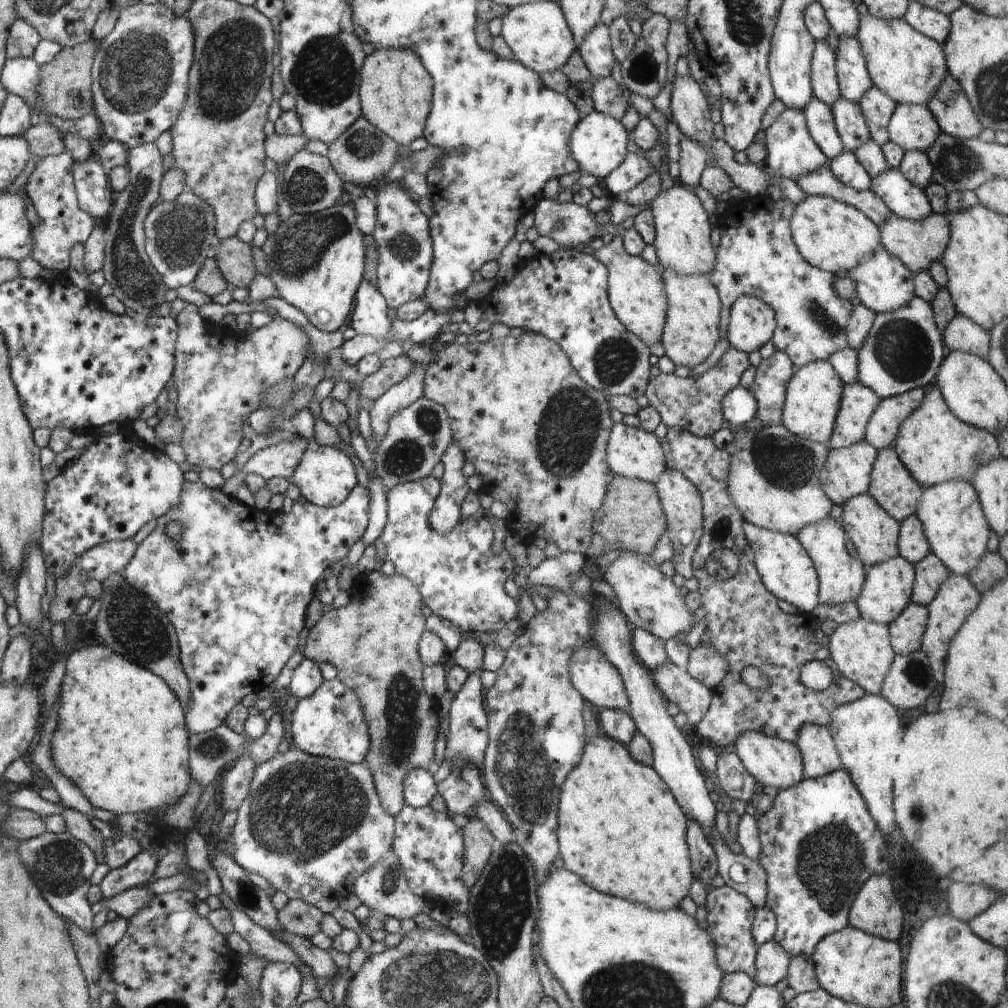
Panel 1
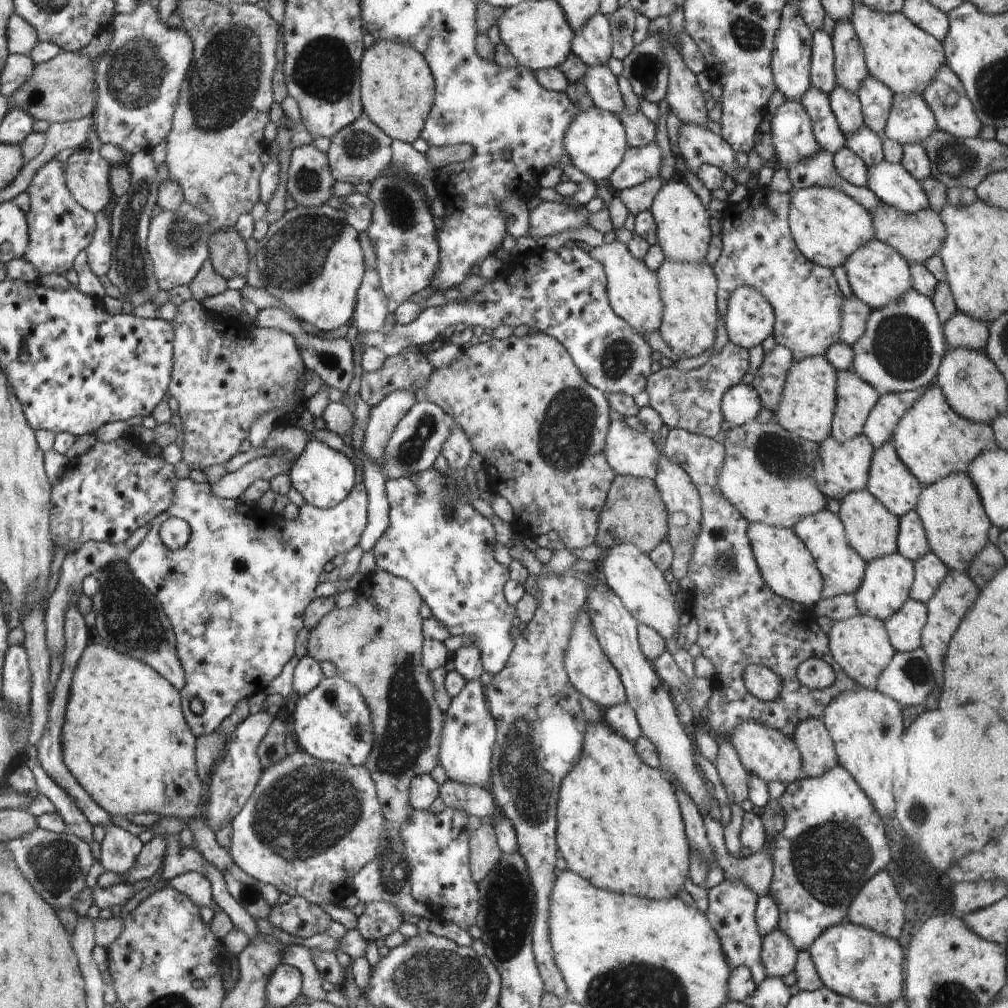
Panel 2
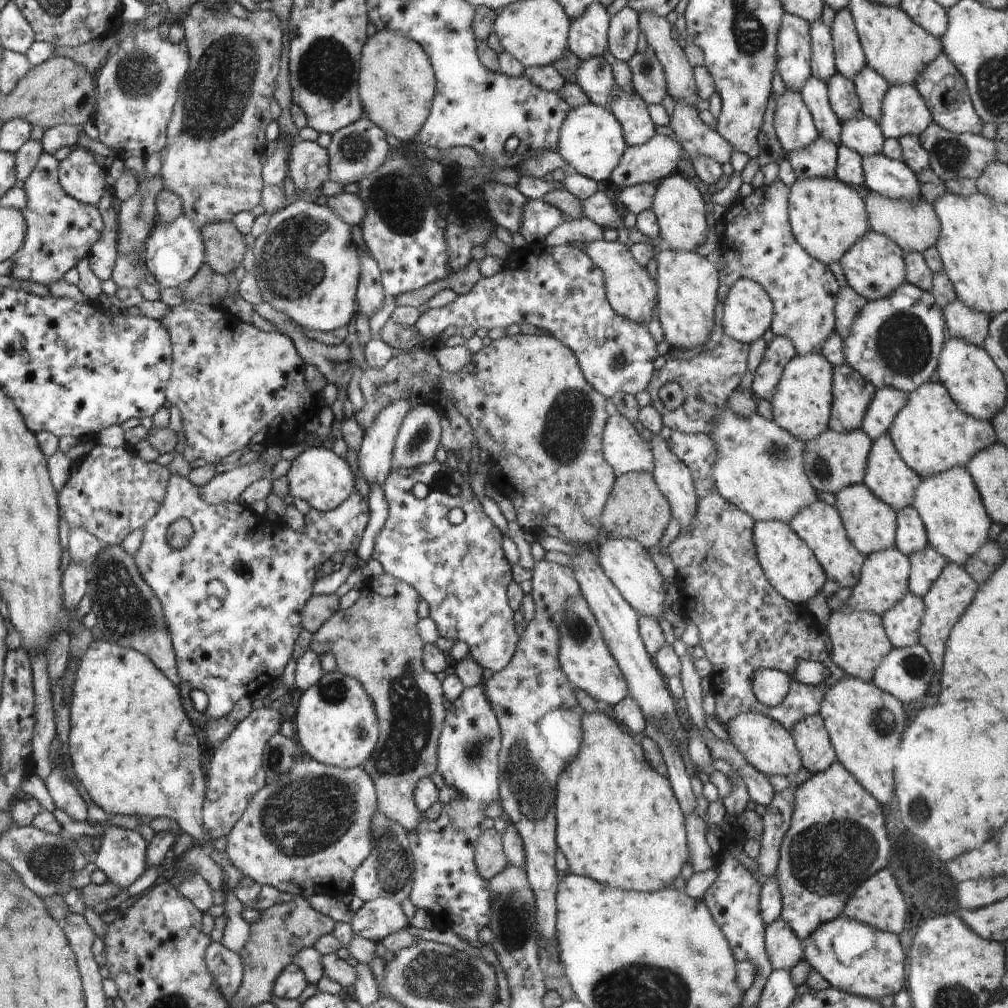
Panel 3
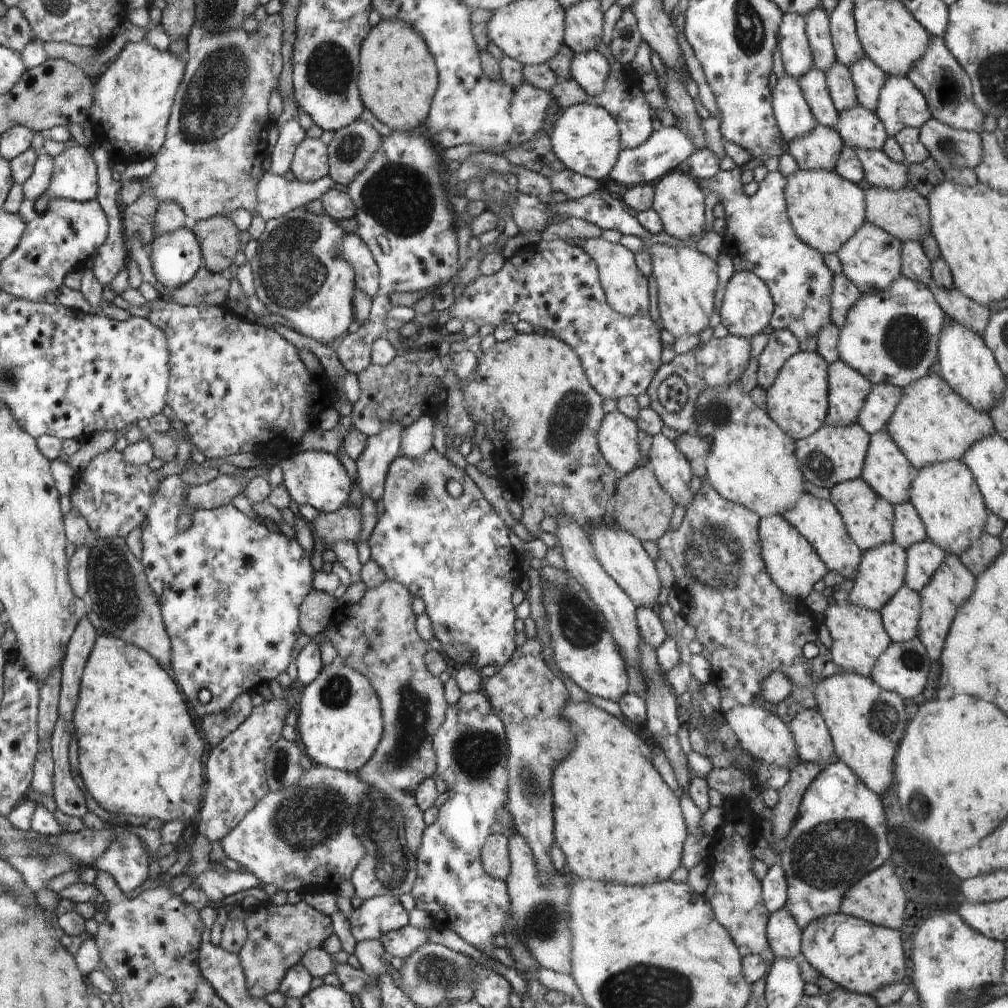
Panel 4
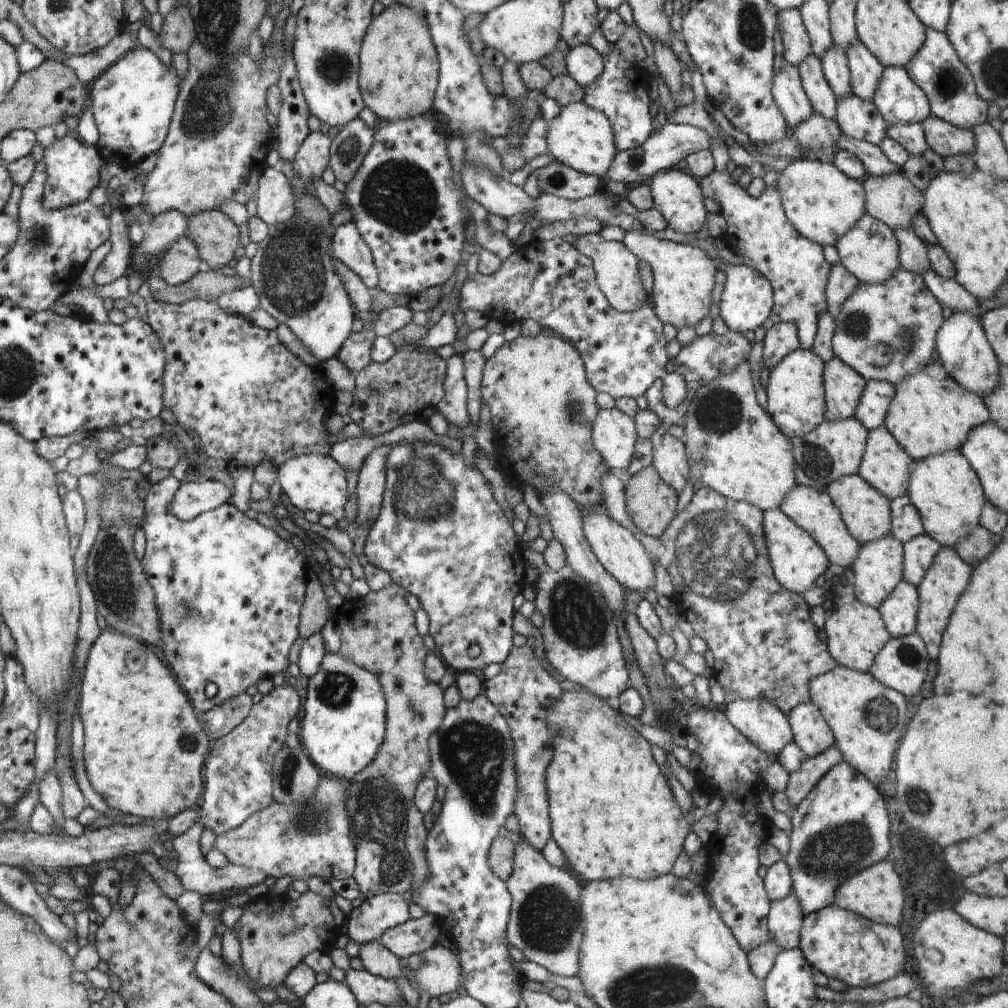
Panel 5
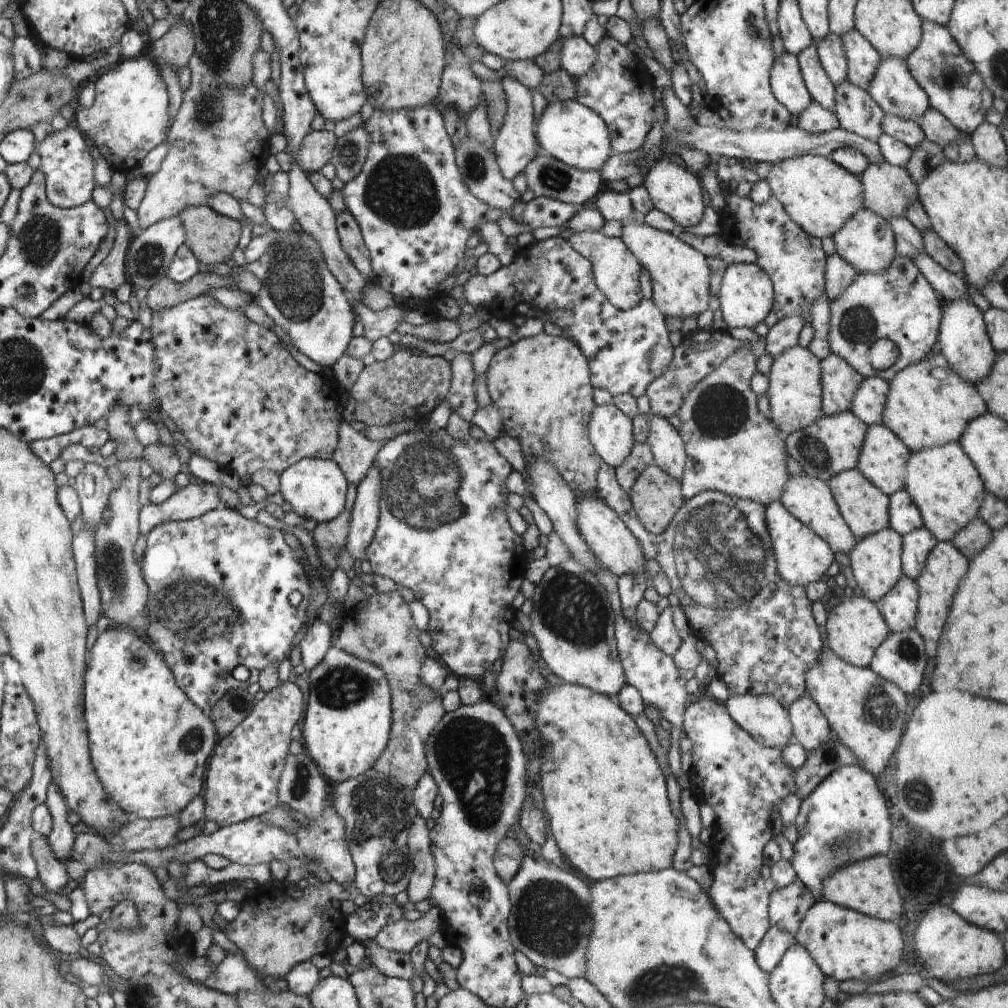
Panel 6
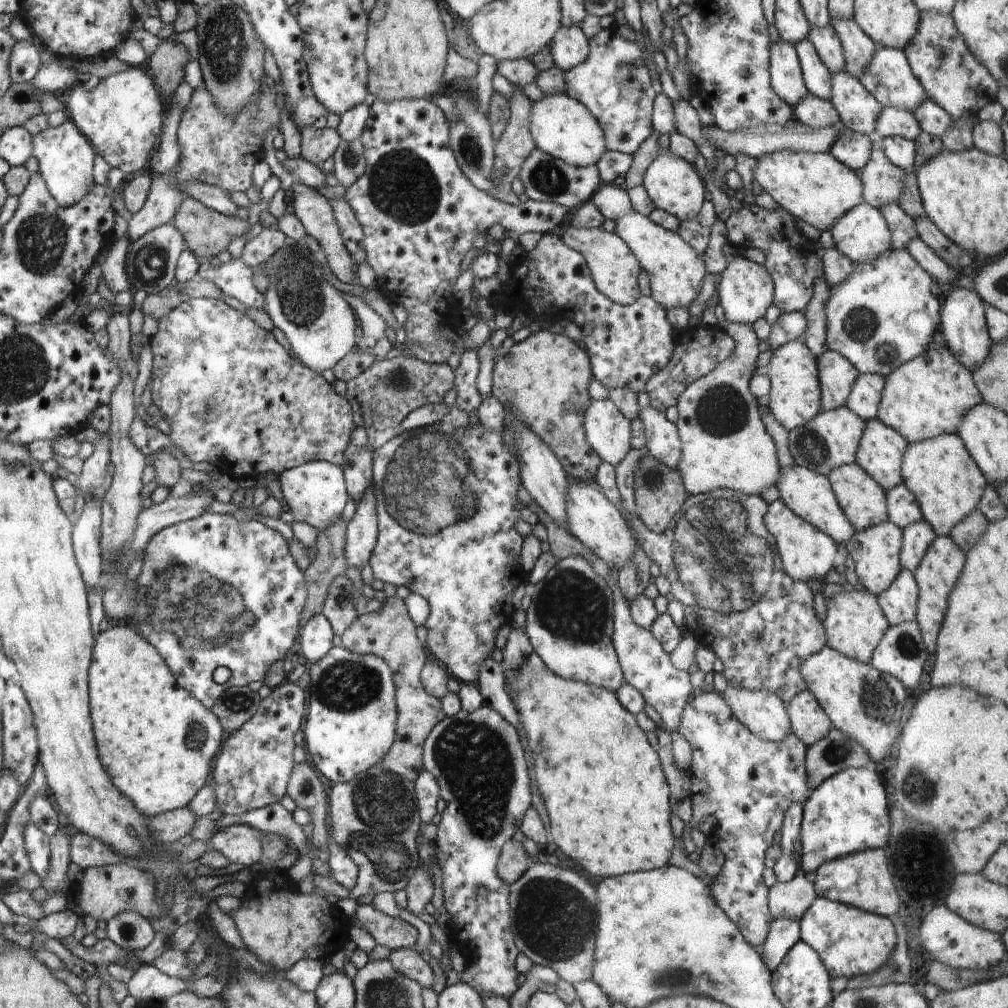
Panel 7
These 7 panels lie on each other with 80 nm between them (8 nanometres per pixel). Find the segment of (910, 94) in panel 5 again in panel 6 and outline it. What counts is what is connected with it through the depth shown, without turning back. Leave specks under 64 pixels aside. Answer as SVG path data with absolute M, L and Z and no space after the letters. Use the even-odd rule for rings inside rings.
M882 59L867 91L885 115L898 115L900 118L917 122L931 108L927 94L910 74L904 59Z

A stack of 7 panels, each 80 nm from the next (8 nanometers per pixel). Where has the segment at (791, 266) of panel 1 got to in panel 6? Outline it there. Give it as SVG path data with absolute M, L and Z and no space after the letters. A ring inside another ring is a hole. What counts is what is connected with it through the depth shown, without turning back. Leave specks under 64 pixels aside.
M725 183L729 197L726 198L727 205L719 212L721 217L720 236L724 243L734 246L751 247L760 258L761 269L770 277L773 284L774 304L772 310L778 320L796 315L804 319L805 325L802 327L798 345L807 348L814 336L814 329L811 325L810 307L817 298L825 294L825 266L827 255L822 249L822 241L818 237L810 236L805 230L798 226L784 210L782 203L774 195L762 204L756 204L749 196L741 197L736 190L730 193L728 184Z

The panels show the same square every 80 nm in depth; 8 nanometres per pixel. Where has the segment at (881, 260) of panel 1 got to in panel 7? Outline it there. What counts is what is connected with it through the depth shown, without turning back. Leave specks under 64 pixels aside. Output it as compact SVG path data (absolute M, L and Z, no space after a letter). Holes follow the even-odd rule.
M866 202L849 210L831 229L835 247L854 264L872 262L891 248L891 232L877 208Z

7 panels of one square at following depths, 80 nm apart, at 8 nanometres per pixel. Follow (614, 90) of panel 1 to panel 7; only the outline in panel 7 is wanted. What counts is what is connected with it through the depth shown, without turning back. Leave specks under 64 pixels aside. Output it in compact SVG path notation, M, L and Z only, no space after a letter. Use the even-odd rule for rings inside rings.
M560 27L550 42L554 66L564 72L580 66L589 55L589 40L580 27Z

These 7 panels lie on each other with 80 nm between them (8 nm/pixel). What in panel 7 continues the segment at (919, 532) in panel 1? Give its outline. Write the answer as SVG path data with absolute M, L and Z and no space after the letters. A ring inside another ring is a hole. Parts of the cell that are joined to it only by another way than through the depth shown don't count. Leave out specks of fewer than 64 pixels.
M904 483L895 486L887 494L887 509L890 522L899 529L920 522L923 519L918 501Z

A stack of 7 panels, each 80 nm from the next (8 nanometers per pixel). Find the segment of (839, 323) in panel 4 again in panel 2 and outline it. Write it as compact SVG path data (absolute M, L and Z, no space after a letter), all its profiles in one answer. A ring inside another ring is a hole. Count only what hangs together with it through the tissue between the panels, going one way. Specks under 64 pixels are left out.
M858 298L843 300L843 319L840 331L842 341L852 346L865 333L871 310Z

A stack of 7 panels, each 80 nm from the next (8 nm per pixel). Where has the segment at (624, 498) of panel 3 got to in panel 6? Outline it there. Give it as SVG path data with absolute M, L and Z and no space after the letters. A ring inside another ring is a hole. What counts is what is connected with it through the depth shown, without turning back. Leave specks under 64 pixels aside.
M648 465L634 481L629 498L642 526L659 535L684 503L681 482L658 465Z

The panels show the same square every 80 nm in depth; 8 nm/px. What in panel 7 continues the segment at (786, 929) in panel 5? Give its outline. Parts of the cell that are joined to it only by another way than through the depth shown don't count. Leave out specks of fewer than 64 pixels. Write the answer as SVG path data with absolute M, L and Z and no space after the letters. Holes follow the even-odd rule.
M799 870L790 882L777 882L769 888L767 903L774 919L798 921L816 897L813 882Z

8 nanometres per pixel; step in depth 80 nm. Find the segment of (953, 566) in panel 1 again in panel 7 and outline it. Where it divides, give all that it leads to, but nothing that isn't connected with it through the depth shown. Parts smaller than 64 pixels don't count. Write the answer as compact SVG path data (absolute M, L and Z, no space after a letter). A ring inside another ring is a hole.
M956 433L910 443L903 454L901 475L906 488L914 493L923 518L938 537L948 537L953 526L977 508L988 485L977 462Z

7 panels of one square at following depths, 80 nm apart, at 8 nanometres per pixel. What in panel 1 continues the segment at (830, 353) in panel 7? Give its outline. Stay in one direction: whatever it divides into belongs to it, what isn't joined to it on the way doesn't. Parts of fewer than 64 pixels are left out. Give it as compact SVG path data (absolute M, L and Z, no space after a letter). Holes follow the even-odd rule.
M843 383L838 414L827 446L841 449L864 441L869 418L879 402L879 396L862 383Z

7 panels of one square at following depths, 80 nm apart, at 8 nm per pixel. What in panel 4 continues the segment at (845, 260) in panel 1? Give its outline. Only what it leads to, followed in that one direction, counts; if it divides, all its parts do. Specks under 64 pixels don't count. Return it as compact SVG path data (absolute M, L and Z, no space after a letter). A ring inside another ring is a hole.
M800 171L786 178L787 215L798 238L822 254L837 253L840 247L867 222L865 192L835 171Z

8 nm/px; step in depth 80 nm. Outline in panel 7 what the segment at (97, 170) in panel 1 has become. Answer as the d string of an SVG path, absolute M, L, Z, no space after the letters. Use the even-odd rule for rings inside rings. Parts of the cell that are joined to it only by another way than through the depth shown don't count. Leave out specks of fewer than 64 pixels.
M70 119L59 127L49 127L33 136L32 144L33 156L39 164L39 173L48 184L50 194L59 204L63 207L76 205L90 194L94 188L92 164L96 154Z

